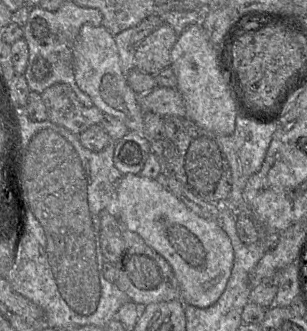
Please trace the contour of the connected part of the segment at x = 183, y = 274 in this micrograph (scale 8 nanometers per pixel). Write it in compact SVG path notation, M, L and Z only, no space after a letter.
M140 174L122 175L115 190L116 218L130 231L137 233L145 243L161 255L172 267L180 287L184 304L207 308L217 302L224 292L234 263L231 241L219 221L204 219L192 212L167 189L160 179L149 179Z

